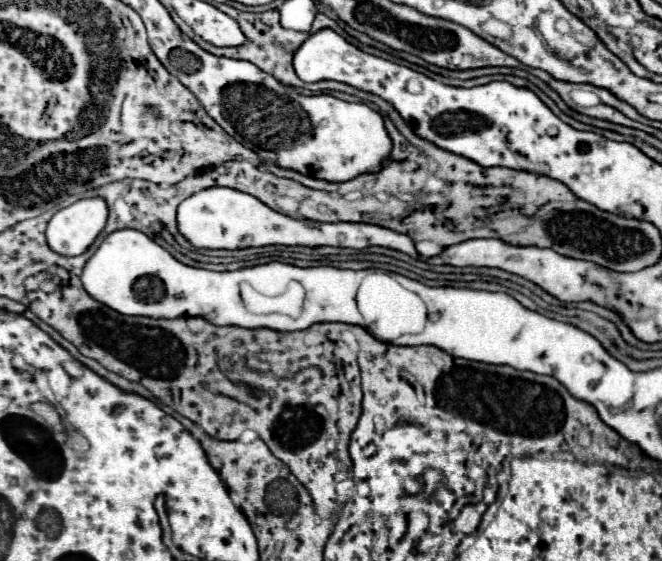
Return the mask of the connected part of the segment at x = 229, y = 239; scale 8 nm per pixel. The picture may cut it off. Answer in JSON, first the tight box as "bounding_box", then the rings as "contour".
{"bounding_box":[178,187,420,259],"contour":[[[210,187],[184,199],[178,207],[178,231],[194,247],[200,249],[246,249],[264,245],[304,245],[304,247],[330,245],[330,247],[364,249],[370,245],[378,245],[420,259],[420,255],[414,249],[414,241],[408,235],[368,223],[318,223],[310,219],[292,219],[288,215],[270,209],[260,199],[230,187]]]}

